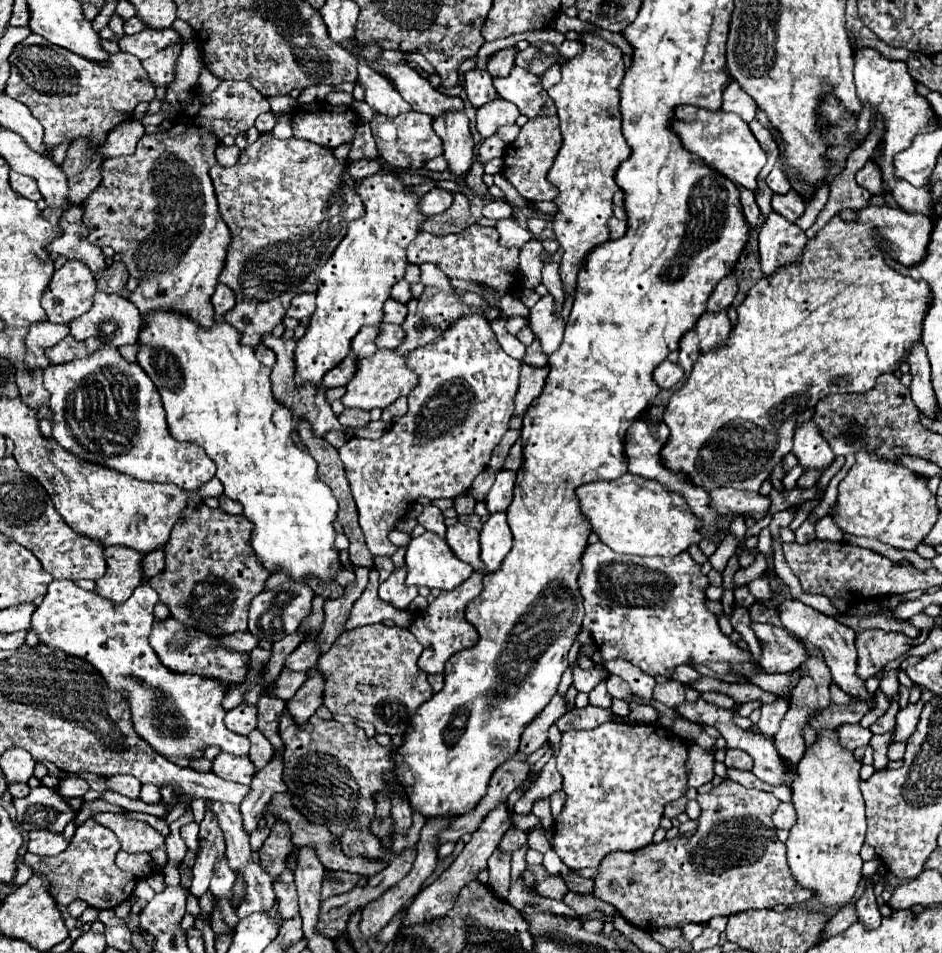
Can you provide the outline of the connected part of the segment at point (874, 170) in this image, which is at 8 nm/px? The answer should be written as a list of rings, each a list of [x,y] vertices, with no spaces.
[[[872,158],[864,164],[864,168],[860,168],[856,172],[856,182],[862,188],[870,190],[872,194],[884,194],[882,192],[882,174],[880,174],[880,168],[876,166],[876,162]]]

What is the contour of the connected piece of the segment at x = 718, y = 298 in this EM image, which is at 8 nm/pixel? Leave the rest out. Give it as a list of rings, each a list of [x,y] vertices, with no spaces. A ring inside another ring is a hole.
[[[732,272],[732,274],[728,274],[722,282],[718,282],[716,290],[712,292],[712,296],[710,296],[710,300],[708,300],[708,310],[710,310],[710,312],[720,312],[720,310],[724,310],[726,306],[732,304],[736,292],[738,292],[738,278],[736,278],[736,274]]]

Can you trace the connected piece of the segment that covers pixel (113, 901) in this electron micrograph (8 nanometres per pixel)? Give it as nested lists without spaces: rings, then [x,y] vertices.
[[[88,818],[82,826],[76,828],[70,846],[62,854],[40,856],[28,852],[24,862],[32,866],[34,874],[50,880],[50,892],[58,904],[68,906],[72,900],[84,900],[88,902],[88,906],[104,910],[104,908],[116,908],[120,902],[130,900],[136,884],[136,876],[132,872],[124,872],[116,866],[114,858],[118,850],[120,850],[120,842],[112,834],[112,830]]]

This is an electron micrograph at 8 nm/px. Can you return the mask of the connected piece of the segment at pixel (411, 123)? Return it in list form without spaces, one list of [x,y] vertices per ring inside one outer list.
[[[406,112],[396,118],[376,114],[370,122],[372,136],[376,140],[376,148],[380,158],[386,160],[394,170],[418,170],[424,168],[428,160],[442,154],[442,142],[432,130],[432,116],[422,112]]]

